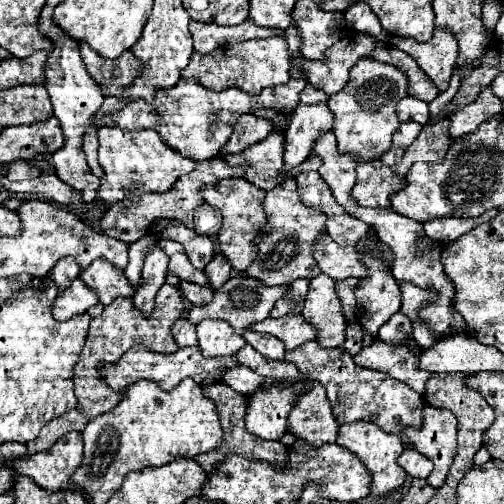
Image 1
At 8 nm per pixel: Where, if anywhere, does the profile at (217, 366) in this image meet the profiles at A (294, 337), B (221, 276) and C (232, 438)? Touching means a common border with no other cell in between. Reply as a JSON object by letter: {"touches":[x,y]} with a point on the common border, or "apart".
{"A":"apart","B":"apart","C":{"touches":[211,383]}}

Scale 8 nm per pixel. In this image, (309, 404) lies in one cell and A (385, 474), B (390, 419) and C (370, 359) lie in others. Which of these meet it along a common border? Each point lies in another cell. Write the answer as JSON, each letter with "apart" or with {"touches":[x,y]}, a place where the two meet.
{"A":{"touches":[337,433]},"B":{"touches":[325,394]},"C":"apart"}

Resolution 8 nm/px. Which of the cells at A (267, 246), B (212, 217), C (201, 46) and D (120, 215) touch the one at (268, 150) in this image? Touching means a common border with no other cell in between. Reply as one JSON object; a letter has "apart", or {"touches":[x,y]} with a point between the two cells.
{"A":{"touches":[281,183]},"B":"apart","C":"apart","D":{"touches":[235,166]}}

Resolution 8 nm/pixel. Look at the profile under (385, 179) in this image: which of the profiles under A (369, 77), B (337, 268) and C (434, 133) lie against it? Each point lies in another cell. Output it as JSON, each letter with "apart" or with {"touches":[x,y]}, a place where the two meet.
{"A":{"touches":[370,160]},"B":"apart","C":{"touches":[396,174]}}

